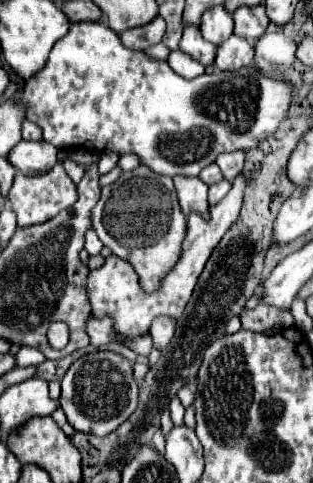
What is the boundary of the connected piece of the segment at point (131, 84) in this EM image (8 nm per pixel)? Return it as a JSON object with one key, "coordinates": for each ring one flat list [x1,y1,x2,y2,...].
{"coordinates":[[79,21,69,27,65,37,55,41,43,69,25,79,21,99,27,105,27,119,37,123,43,129,43,139,57,149,83,147,99,153,135,153,143,159,143,165,159,175,197,177,221,153,247,151,271,137,289,113,293,89,291,81,267,77,257,67,241,67,233,73,205,73,189,81,179,77,167,61,153,61,143,51,121,45,119,35,105,23]]}

